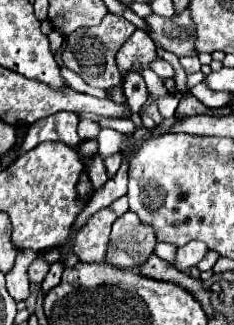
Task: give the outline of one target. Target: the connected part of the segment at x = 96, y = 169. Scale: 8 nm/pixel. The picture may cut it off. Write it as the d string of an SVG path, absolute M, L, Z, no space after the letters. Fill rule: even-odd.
M99 155L91 157L91 159L83 159L83 165L85 165L85 173L89 175L91 183L93 183L93 189L99 189L105 185L105 181L109 179L107 173L105 173L105 165L103 165L103 159Z

